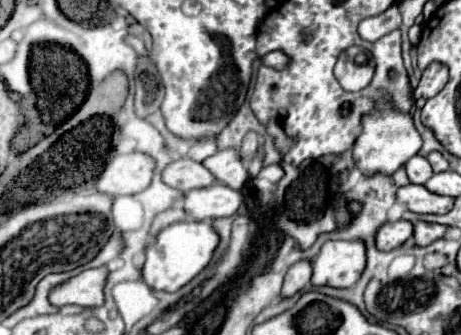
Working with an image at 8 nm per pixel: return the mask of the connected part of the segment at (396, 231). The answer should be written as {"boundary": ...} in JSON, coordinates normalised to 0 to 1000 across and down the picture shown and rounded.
{"boundary":[[[866,657],[866,663],[835,663],[822,687],[818,687],[818,710],[813,710],[813,734],[818,746],[852,746],[866,740],[879,716],[887,716],[896,704],[896,675],[883,657]]]}

